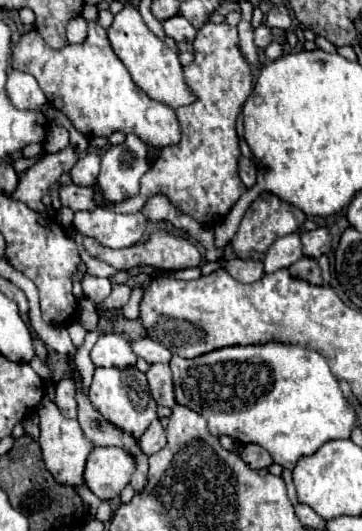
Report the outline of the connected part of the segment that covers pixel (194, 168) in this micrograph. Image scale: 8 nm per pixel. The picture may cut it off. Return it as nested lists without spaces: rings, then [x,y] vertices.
[[[204,23],[196,35],[194,41],[194,61],[184,67],[184,77],[188,87],[192,87],[194,95],[198,97],[192,105],[176,109],[180,127],[182,127],[182,141],[172,147],[164,147],[160,151],[160,157],[152,163],[148,173],[142,177],[140,197],[148,199],[156,193],[168,195],[168,199],[186,215],[194,217],[198,223],[206,227],[214,227],[228,215],[228,211],[234,207],[234,203],[240,199],[240,195],[246,191],[244,183],[238,177],[238,159],[240,159],[240,145],[236,135],[236,119],[242,111],[244,101],[252,93],[252,71],[248,61],[244,59],[240,51],[240,39],[238,29],[230,27],[226,23]]]

